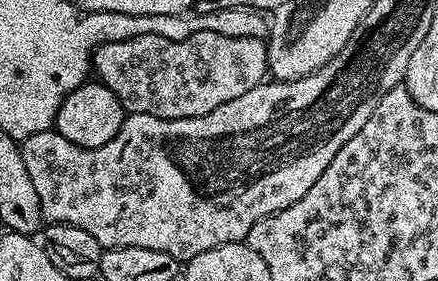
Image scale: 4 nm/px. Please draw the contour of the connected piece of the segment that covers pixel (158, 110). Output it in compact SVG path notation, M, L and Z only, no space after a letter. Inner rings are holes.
M195 32L187 40L167 40L163 36L148 34L127 40L115 40L97 47L91 59L92 73L119 100L129 114L150 114L160 118L190 118L215 112L219 104L251 92L266 81L269 68L269 47L260 38L251 36L223 36L219 32Z

